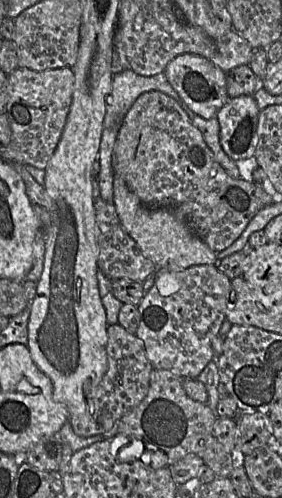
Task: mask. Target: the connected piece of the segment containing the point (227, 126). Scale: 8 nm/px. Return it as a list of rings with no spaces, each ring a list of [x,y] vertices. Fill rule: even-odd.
[[[253,95],[229,99],[218,111],[220,143],[234,161],[254,156],[260,109]]]

